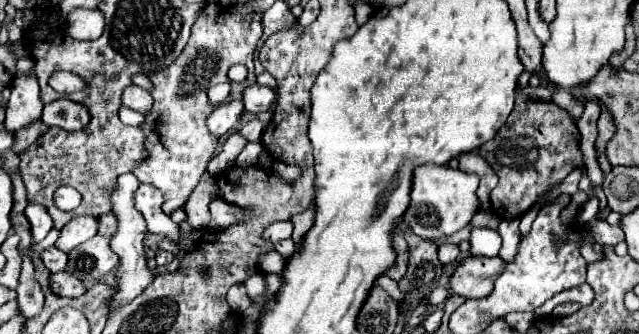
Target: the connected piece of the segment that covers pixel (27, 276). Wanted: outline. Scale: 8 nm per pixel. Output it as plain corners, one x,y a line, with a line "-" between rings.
20,252
20,254
22,254
22,272
20,272
18,288
16,288
16,294
18,294
16,300
18,300
20,314
24,318
30,318
34,314
40,314
44,306
44,294
40,290
40,284
34,278
32,258
28,258
26,252

